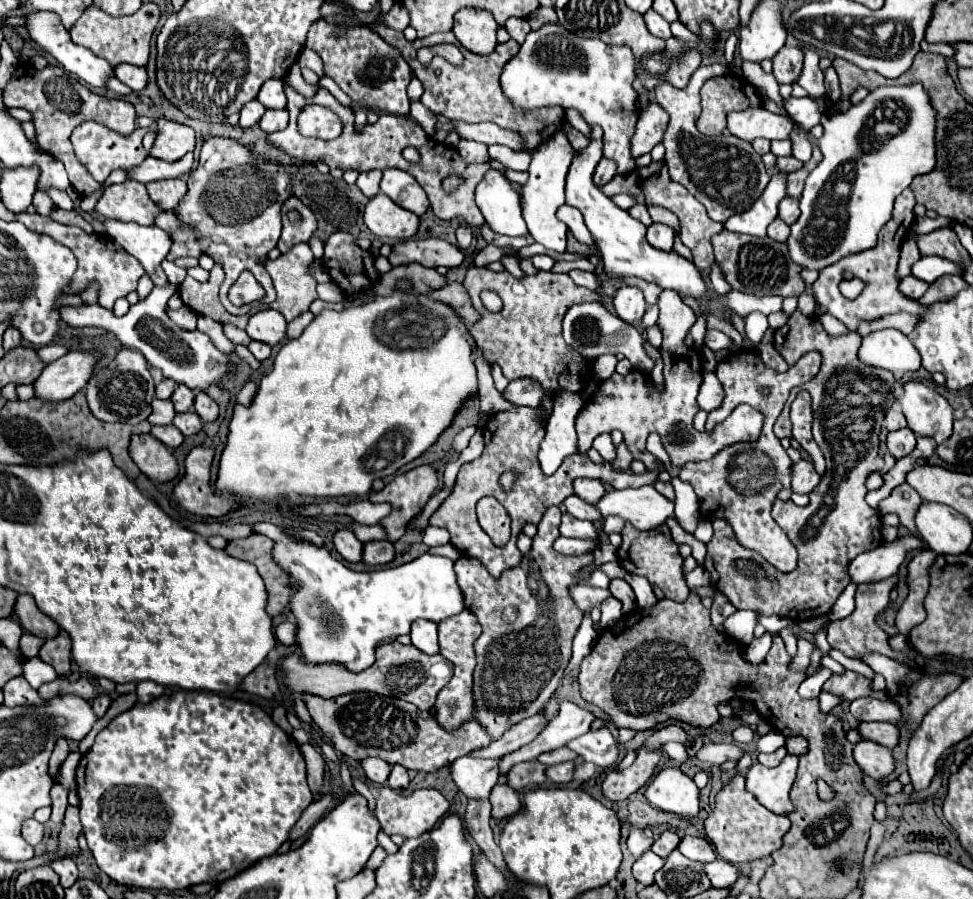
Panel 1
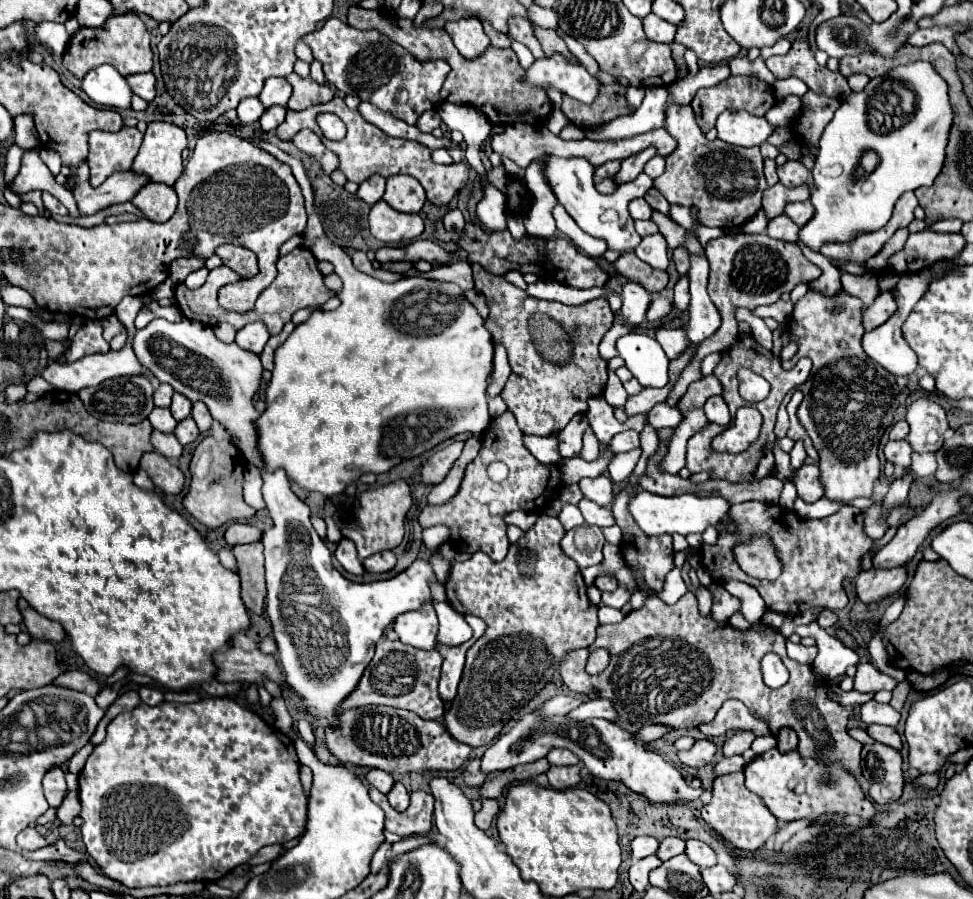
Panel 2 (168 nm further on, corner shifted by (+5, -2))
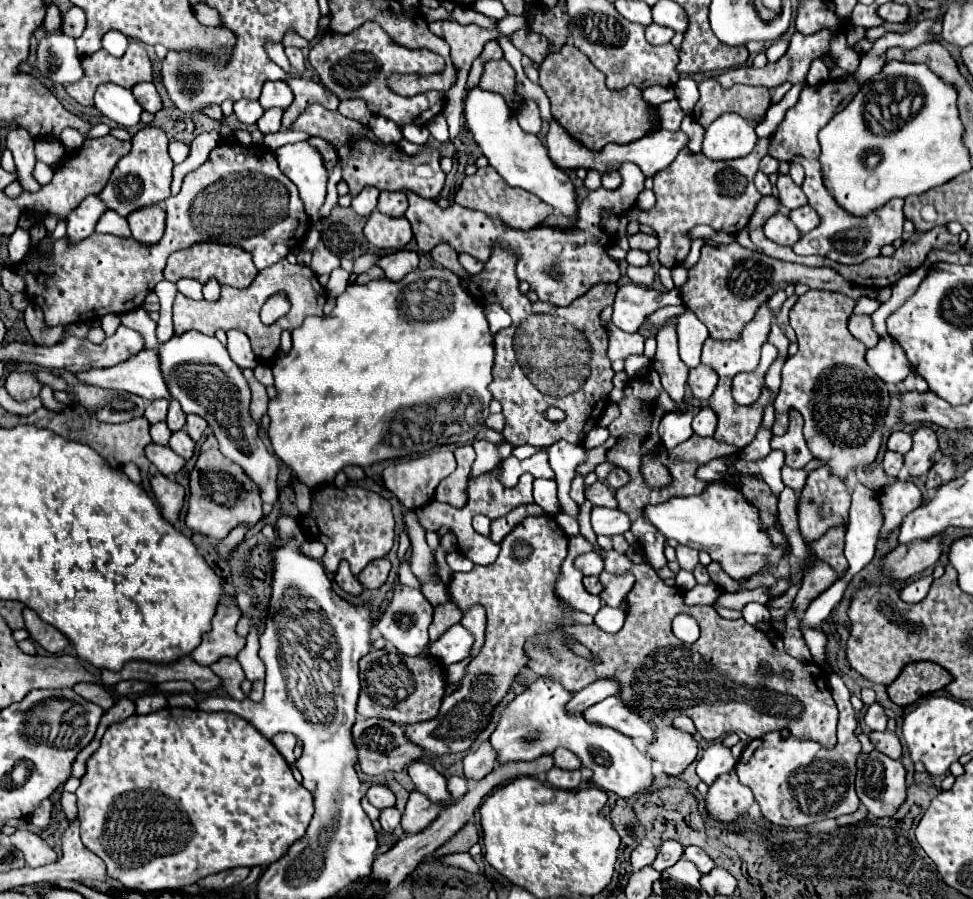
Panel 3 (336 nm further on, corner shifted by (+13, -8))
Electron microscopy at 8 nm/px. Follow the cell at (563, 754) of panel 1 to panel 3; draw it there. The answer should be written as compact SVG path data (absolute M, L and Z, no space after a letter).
M556 749L554 765L560 769L580 769L580 759L576 755L572 755L572 751L568 751L568 749Z

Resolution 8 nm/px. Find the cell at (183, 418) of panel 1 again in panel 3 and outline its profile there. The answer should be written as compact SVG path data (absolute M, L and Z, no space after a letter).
M184 429L172 433L170 437L170 449L176 451L180 457L184 459L190 459L192 453L194 453L194 441L188 437L188 433Z

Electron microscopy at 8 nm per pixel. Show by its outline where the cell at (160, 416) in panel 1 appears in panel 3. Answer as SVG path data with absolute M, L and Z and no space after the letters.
M164 421L150 425L150 435L152 435L152 441L154 441L154 443L158 443L158 445L168 445L170 433L172 433L172 431L168 429L168 425L166 425Z

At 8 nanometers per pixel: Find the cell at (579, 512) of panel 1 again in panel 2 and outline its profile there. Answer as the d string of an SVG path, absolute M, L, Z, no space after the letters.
M582 499L582 501L578 503L578 507L580 507L580 511L582 511L586 523L590 523L590 525L610 527L610 525L616 523L616 519L614 519L614 515L612 515L610 509L600 507L600 505L596 505L596 503L588 501L588 499Z

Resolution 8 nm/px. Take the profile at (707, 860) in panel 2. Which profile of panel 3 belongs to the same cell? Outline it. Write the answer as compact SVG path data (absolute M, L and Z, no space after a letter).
M686 847L684 849L684 859L692 861L700 873L708 873L714 867L714 861L708 857L706 851L702 851L700 847Z

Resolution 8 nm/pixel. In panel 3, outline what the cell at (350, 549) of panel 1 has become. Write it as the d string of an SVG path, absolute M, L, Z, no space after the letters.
M342 561L342 563L338 565L338 571L336 571L336 575L334 575L334 581L336 581L344 591L348 591L348 593L352 593L352 595L358 595L358 593L362 591L360 581L352 575L350 565L348 565L346 561Z

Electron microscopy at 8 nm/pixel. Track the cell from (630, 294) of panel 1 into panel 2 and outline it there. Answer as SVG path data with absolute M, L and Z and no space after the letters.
M628 281L622 287L622 317L632 327L638 327L642 323L642 319L646 317L650 301L652 301L652 295L642 285Z

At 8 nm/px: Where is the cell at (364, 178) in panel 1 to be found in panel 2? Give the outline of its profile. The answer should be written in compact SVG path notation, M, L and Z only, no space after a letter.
M372 175L370 179L366 179L364 183L360 183L360 189L358 189L358 197L362 201L366 201L368 205L374 205L382 199L384 195L384 187L386 187L386 179L380 177L380 175Z

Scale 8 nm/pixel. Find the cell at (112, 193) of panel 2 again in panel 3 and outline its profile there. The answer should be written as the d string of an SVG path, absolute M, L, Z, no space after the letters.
M88 195L72 213L70 213L70 221L68 221L68 231L66 235L72 241L80 241L88 235L94 233L94 225L98 223L98 219L108 211L106 203L98 197L98 195Z

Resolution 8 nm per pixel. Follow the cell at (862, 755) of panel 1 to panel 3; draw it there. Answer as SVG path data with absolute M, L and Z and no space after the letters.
M870 751L858 755L856 767L858 773L854 785L862 805L876 817L892 817L906 799L906 769L902 767L902 763L882 755L880 751Z

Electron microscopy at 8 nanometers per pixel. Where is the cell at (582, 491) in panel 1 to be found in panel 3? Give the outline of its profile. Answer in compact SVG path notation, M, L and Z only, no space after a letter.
M596 481L592 485L586 487L586 499L592 505L600 505L600 507L616 507L616 497L612 495L612 491L608 489L606 483Z

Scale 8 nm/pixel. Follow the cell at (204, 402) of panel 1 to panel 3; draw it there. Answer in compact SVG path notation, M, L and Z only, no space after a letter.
M188 415L186 417L186 433L194 439L194 441L198 441L200 437L202 437L202 433L204 433L204 429L208 427L208 423L202 419L202 417L198 417L198 415Z

